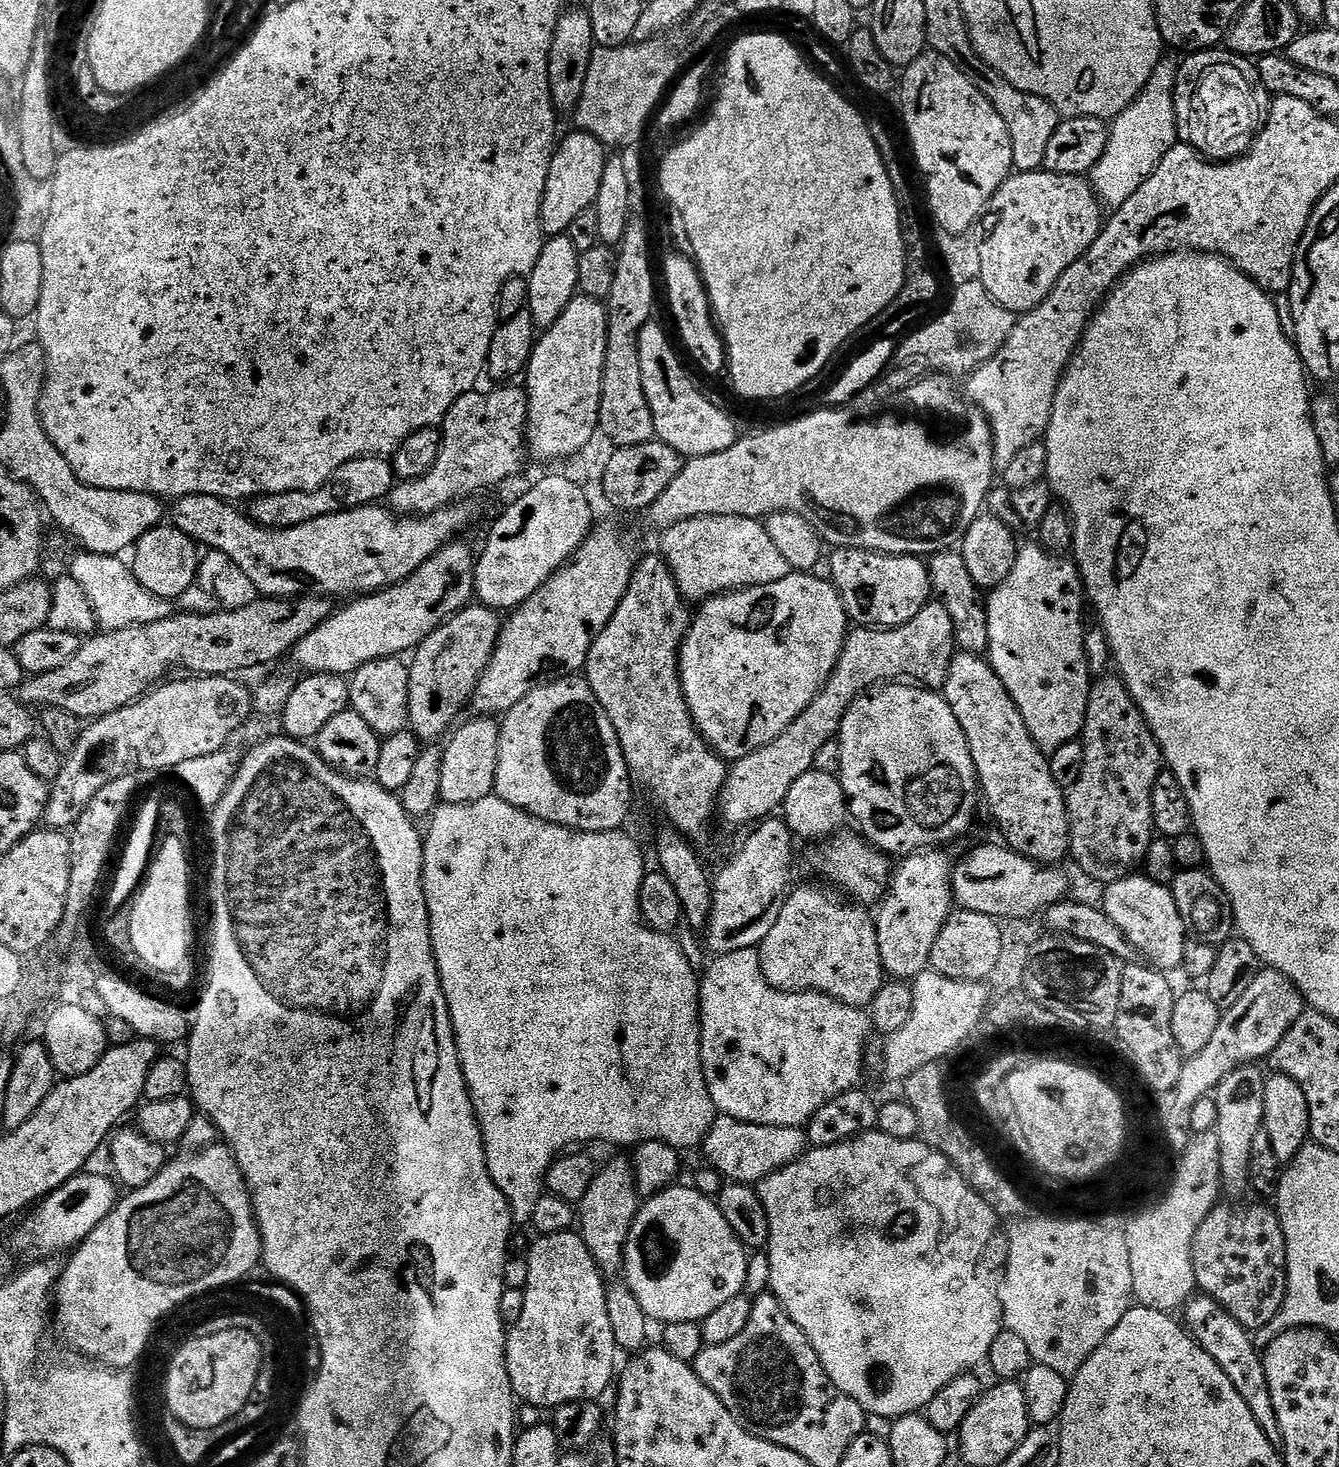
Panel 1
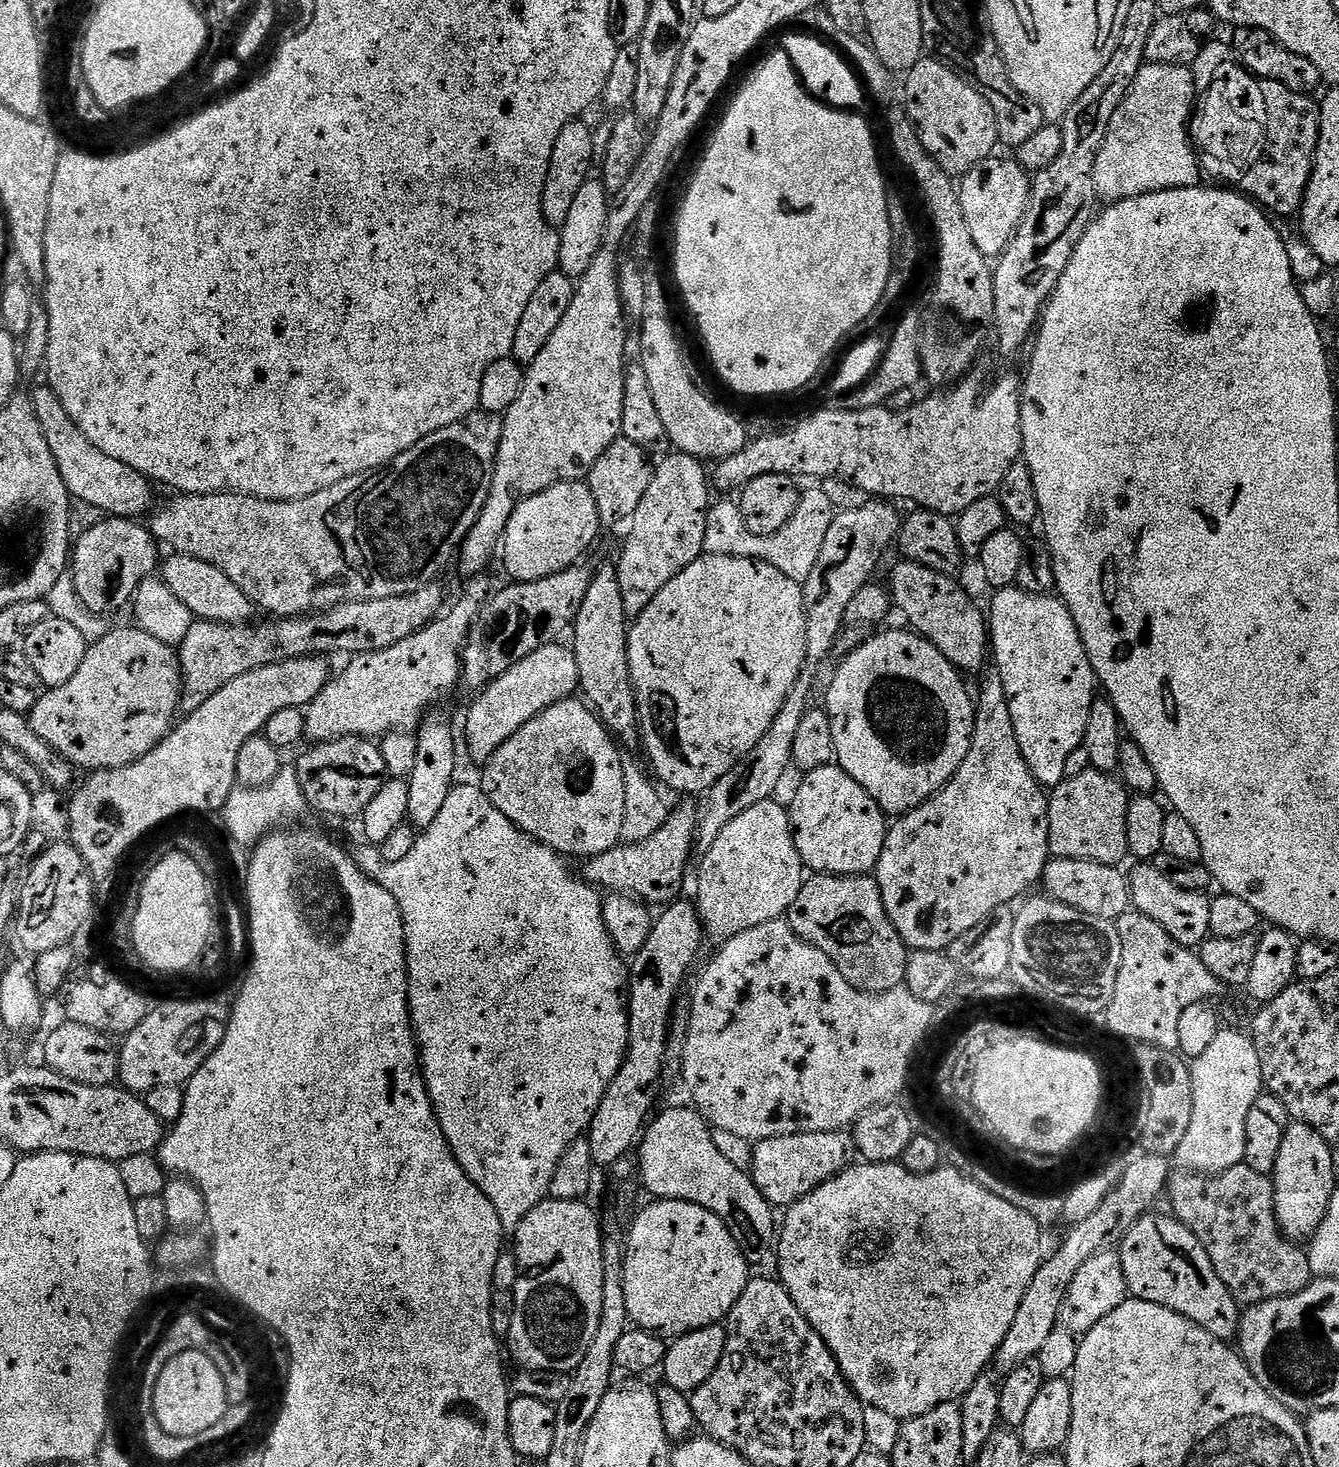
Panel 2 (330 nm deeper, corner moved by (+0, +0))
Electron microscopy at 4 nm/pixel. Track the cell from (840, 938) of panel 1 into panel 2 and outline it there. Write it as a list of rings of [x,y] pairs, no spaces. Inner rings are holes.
[[[816,874],[813,880],[805,879],[800,885],[798,894],[788,908],[786,919],[798,938],[808,944],[813,944],[846,978],[850,986],[860,992],[889,992],[904,979],[904,960],[906,945],[900,935],[894,930],[890,918],[880,901],[880,888],[871,875],[833,876],[831,874]]]

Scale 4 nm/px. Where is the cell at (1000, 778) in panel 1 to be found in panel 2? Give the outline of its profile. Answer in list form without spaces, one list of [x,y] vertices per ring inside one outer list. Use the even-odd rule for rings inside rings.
[[[904,560],[892,572],[892,588],[890,600],[896,608],[909,620],[911,627],[935,646],[961,673],[976,672],[990,656],[990,637],[985,613],[955,584],[953,577],[947,572],[935,572],[926,566],[916,564],[913,560]]]

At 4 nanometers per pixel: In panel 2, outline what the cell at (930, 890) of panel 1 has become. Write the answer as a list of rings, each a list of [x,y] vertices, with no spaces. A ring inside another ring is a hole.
[[[989,674],[984,680],[984,685],[980,688],[980,697],[978,695],[975,697],[970,750],[958,766],[956,773],[952,775],[952,779],[932,799],[924,801],[910,812],[903,813],[897,820],[900,821],[897,824],[893,823],[888,829],[888,837],[884,840],[882,852],[874,869],[874,879],[880,888],[880,901],[884,903],[886,914],[890,918],[894,930],[909,949],[944,952],[954,942],[954,938],[958,938],[958,934],[966,934],[966,930],[970,930],[970,926],[978,926],[978,922],[982,922],[982,918],[989,916],[995,908],[1011,905],[1012,899],[1015,901],[1017,898],[1023,897],[1029,891],[1027,888],[1035,880],[1037,883],[1039,876],[1043,873],[1044,865],[1050,859],[1048,851],[1048,796],[1042,785],[1030,774],[1030,770],[1022,758],[1022,750],[1018,750],[1018,742],[1014,738],[1014,724],[1010,722],[1006,692],[999,676]]]

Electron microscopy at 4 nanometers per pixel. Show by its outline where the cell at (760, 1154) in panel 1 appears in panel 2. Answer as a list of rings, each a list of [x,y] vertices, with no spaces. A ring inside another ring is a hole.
[[[803,1132],[793,1136],[775,1136],[757,1140],[751,1145],[752,1168],[750,1175],[754,1186],[773,1206],[787,1206],[800,1200],[823,1180],[835,1176],[845,1167],[844,1160],[850,1154],[849,1145],[835,1132]],[[845,1142],[845,1145],[844,1145]]]

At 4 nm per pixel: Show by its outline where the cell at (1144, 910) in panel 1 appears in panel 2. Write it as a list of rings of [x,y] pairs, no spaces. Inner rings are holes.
[[[1136,862],[1132,869],[1127,869],[1128,894],[1130,904],[1139,915],[1150,918],[1166,932],[1174,942],[1186,949],[1195,949],[1209,939],[1208,904],[1209,897],[1204,892],[1191,892],[1174,886],[1174,882],[1162,878],[1151,863]]]

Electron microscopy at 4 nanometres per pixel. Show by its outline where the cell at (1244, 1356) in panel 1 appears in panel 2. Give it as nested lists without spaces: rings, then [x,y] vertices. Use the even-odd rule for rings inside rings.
[[[1151,1215],[1136,1217],[1119,1237],[1118,1255],[1125,1289],[1137,1300],[1166,1306],[1190,1318],[1190,1322],[1202,1326],[1214,1338],[1231,1341],[1237,1335],[1241,1311],[1222,1278],[1218,1278],[1206,1250],[1175,1216]]]

